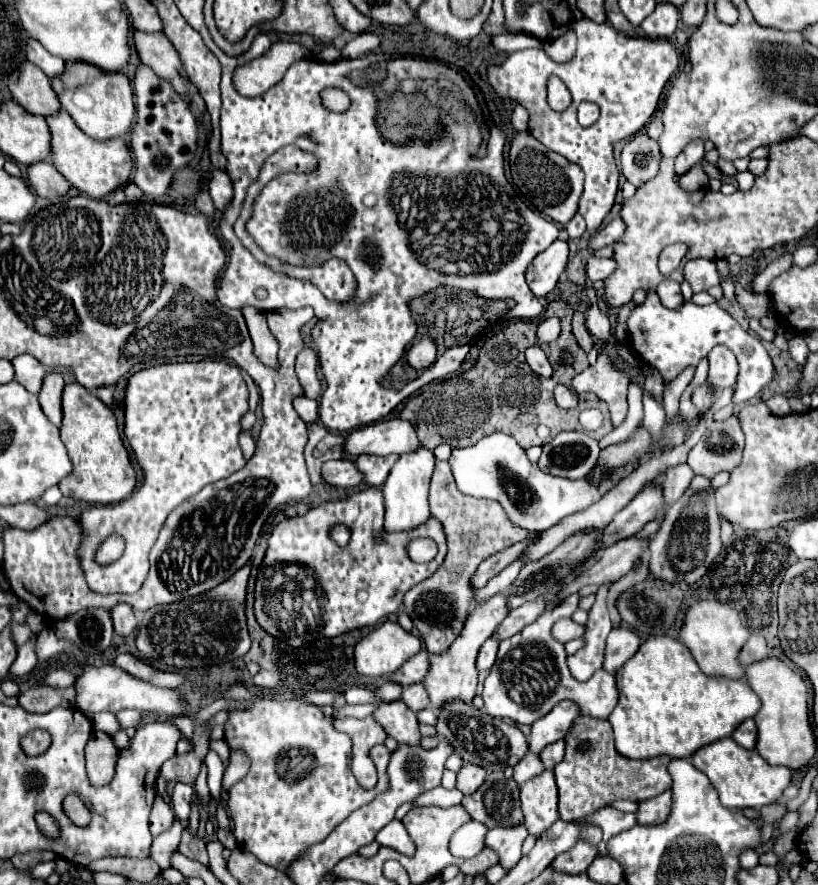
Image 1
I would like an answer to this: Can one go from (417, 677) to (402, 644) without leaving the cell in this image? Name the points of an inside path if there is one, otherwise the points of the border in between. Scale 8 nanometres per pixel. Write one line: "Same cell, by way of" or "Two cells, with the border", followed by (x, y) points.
Two cells, with the border (388, 677), (402, 668), (407, 661), (411, 660), (411, 657), (422, 651), (423, 647)

